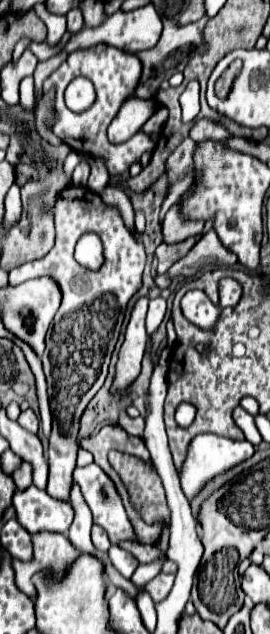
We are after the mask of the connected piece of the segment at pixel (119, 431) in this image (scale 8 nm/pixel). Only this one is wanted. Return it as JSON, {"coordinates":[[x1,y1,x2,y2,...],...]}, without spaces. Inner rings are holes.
{"coordinates":[[118,423,116,425,106,425,96,435,80,439,80,447,92,451,94,463,98,463,104,469,104,473,108,473,108,475,116,473,112,469,112,465,108,463,108,451,110,449,118,449,118,451,124,451,124,453,130,453,130,455,136,455,136,457,150,459,144,441,140,437,128,435]]}

